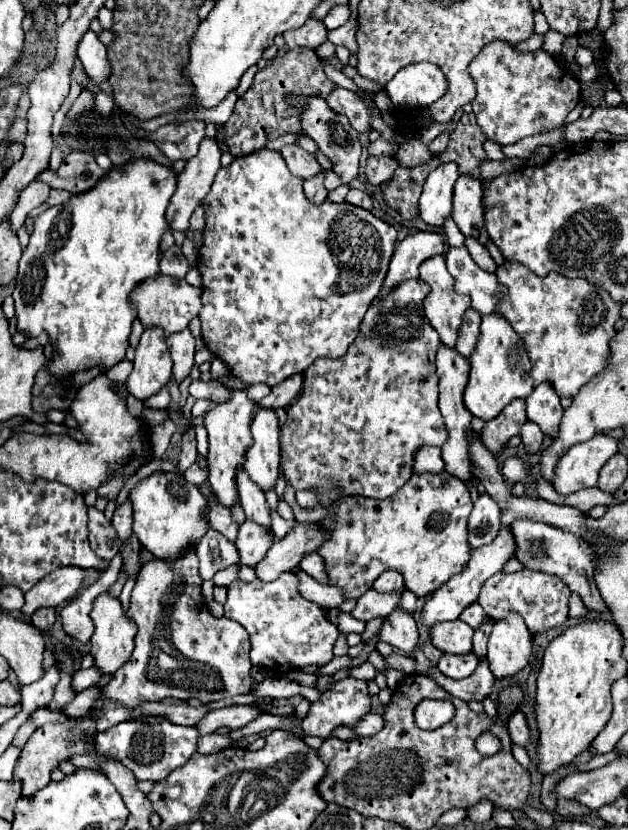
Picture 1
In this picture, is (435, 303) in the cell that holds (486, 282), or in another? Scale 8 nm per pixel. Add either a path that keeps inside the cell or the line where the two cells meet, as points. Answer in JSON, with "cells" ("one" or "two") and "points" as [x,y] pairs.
{"cells":"two","points":[[444,256],[447,269],[449,270],[449,273],[453,276],[454,279],[453,289],[459,295],[468,295],[470,297],[470,308]]}

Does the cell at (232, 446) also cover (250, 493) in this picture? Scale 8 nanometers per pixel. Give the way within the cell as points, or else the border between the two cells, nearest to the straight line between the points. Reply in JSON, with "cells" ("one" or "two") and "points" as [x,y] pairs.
{"cells":"two","points":[[239,502],[236,478],[238,470],[240,470],[240,468],[244,468]]}

